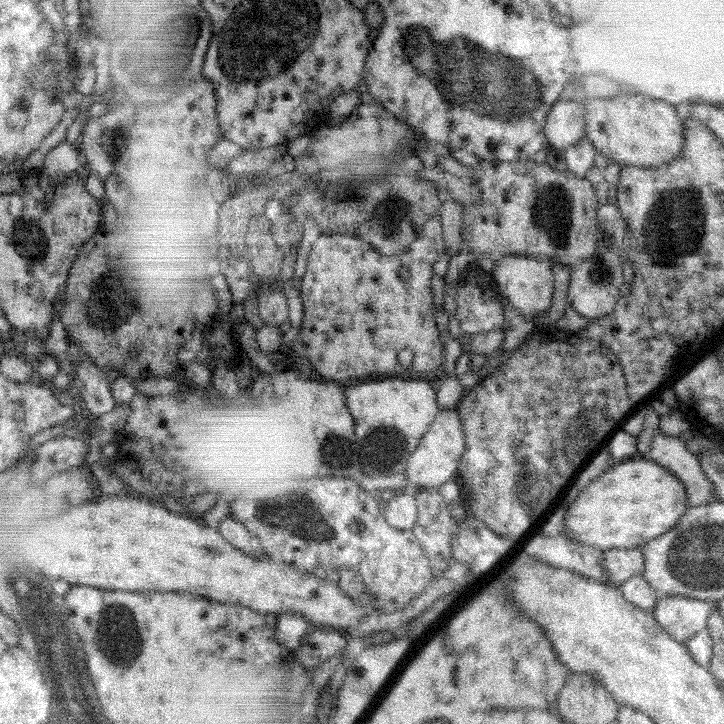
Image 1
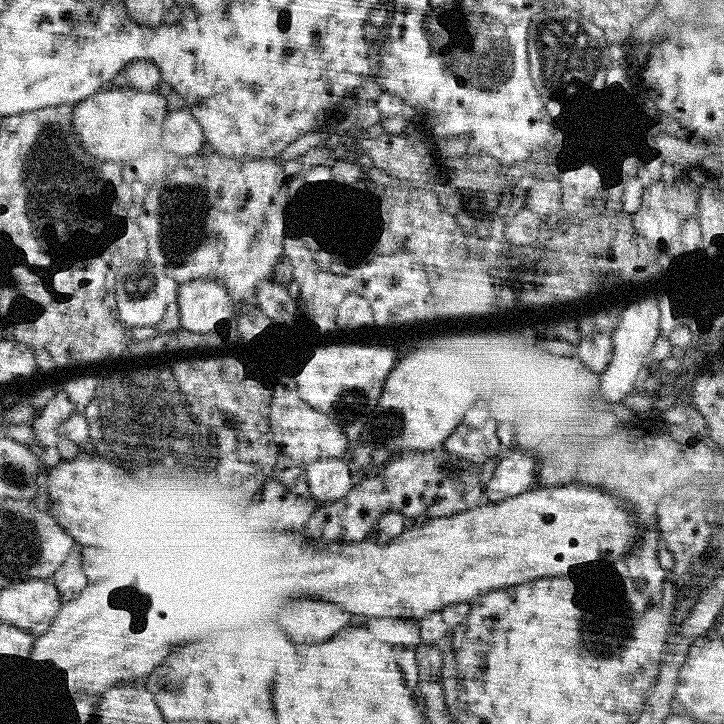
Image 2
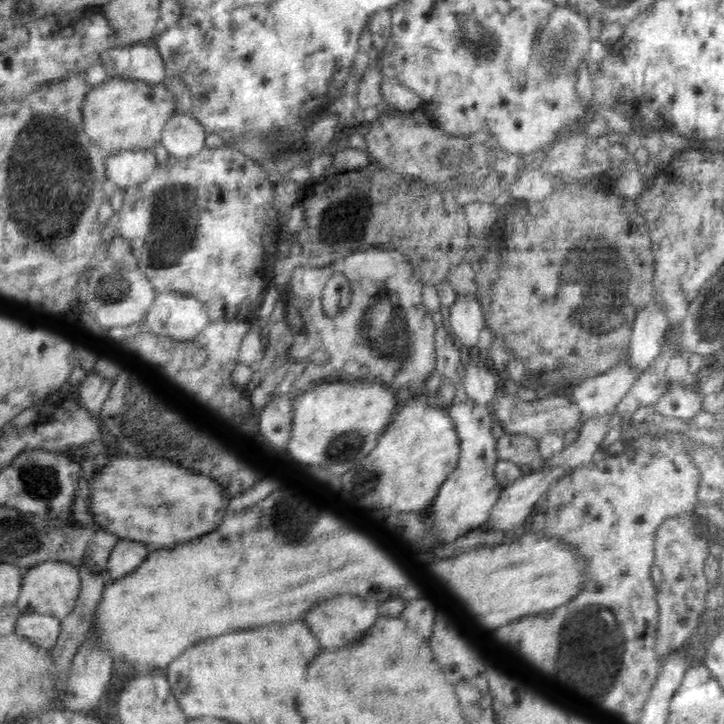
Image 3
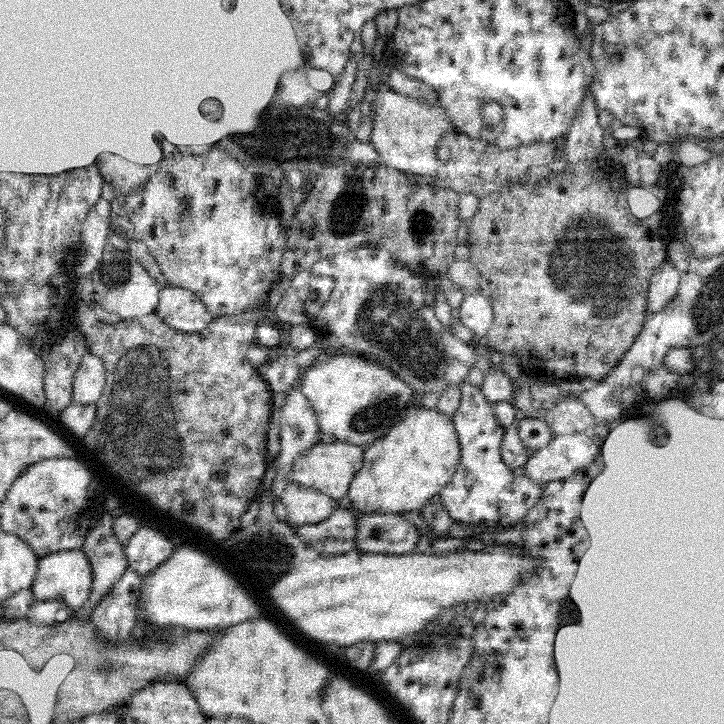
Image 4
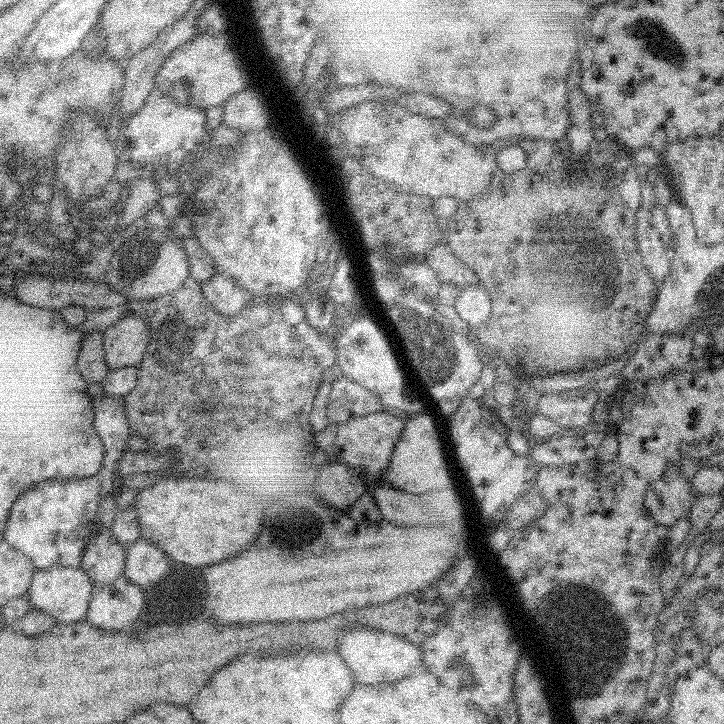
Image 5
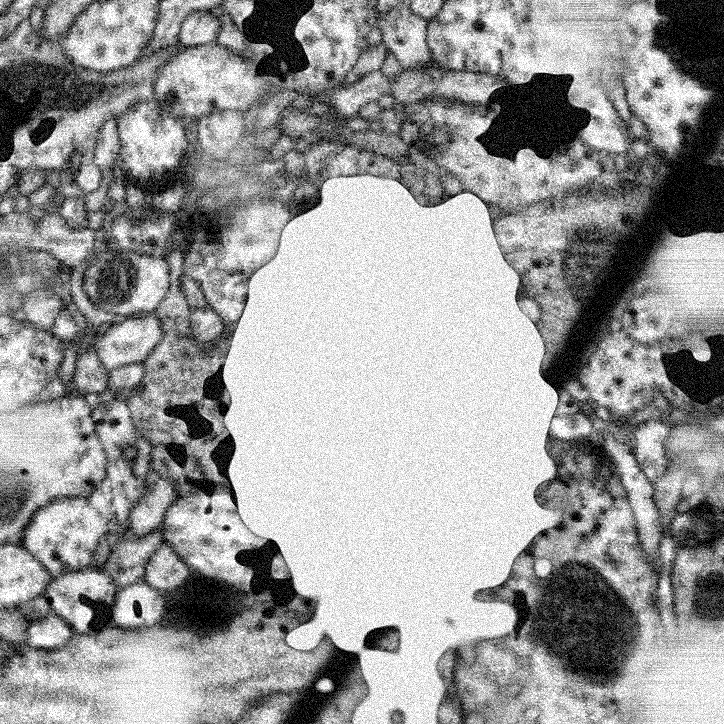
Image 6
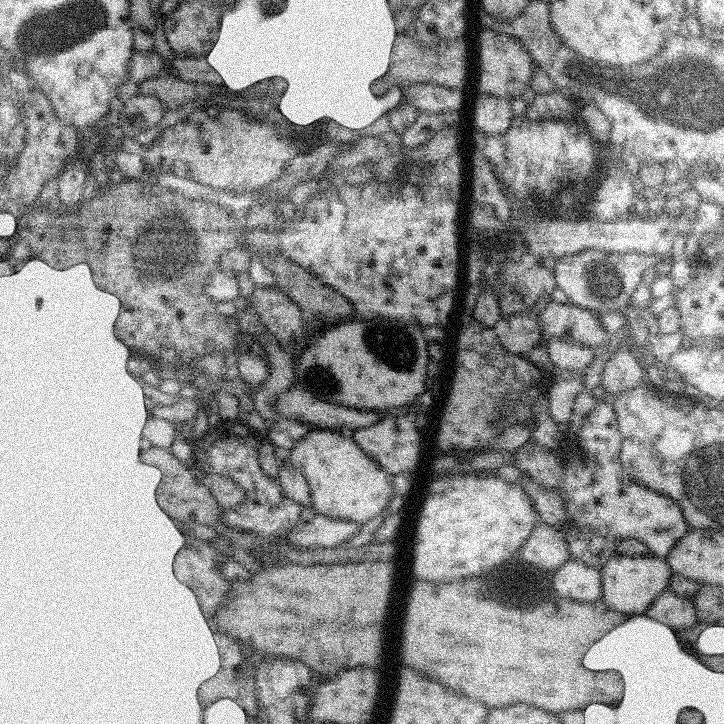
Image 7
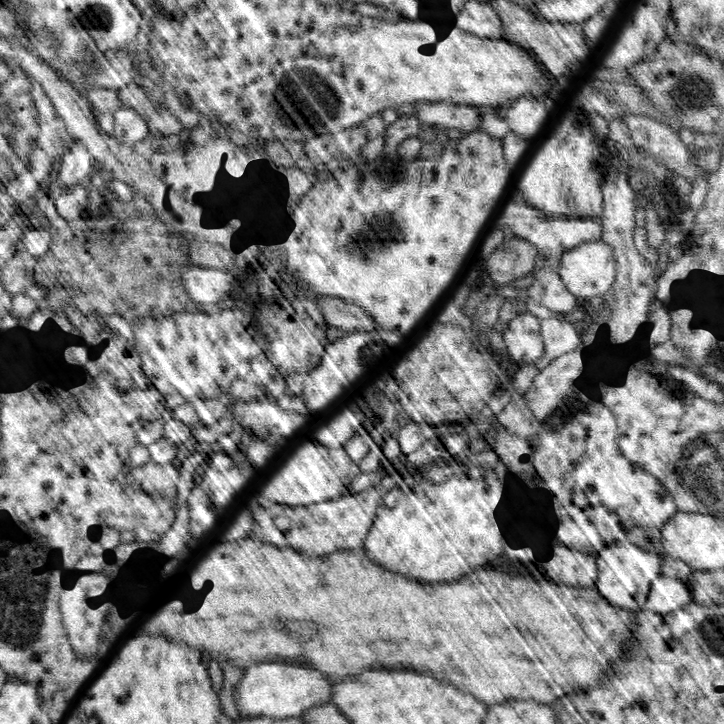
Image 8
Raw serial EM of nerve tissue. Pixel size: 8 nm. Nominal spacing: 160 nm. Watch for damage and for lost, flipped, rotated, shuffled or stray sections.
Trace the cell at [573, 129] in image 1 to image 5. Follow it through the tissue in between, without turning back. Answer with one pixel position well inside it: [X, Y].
[252, 109]

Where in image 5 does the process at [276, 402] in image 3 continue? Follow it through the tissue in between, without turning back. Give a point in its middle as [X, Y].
[347, 399]

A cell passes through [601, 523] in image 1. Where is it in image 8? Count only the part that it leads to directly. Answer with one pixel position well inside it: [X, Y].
[432, 528]

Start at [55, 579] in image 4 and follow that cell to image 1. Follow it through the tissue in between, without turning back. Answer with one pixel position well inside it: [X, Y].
[681, 616]

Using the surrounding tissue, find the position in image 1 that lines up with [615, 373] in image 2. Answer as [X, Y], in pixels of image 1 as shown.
[108, 401]

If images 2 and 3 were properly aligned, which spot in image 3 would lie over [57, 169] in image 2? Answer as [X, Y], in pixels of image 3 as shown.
[43, 170]

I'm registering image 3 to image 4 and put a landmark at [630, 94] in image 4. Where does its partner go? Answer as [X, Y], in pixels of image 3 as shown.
[629, 97]

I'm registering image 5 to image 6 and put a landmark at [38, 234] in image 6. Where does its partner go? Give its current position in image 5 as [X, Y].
[48, 222]

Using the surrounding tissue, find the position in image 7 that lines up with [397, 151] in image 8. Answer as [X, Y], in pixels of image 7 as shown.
[406, 143]

